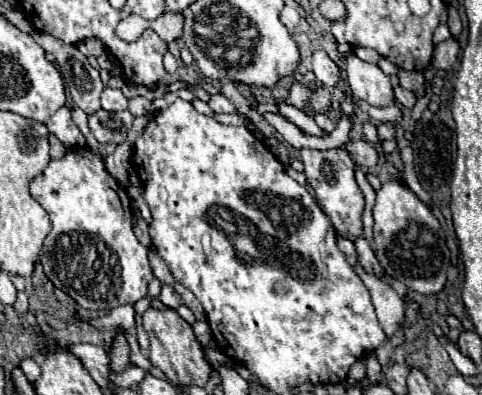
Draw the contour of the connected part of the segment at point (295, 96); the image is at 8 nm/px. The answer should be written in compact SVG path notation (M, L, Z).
M295 81L295 83L289 87L289 91L287 91L285 103L287 103L287 105L293 105L293 107L297 107L297 109L303 109L305 113L309 113L309 99L311 99L309 87L303 85L303 83L299 83L299 81Z

